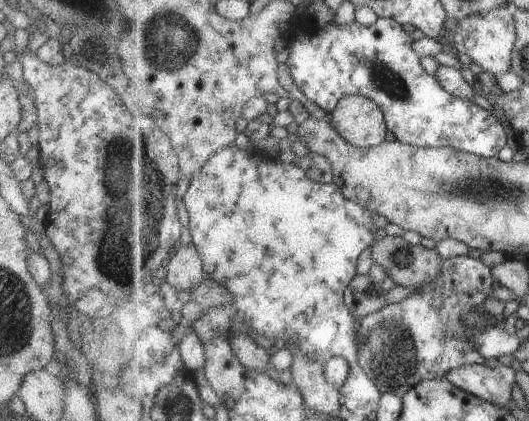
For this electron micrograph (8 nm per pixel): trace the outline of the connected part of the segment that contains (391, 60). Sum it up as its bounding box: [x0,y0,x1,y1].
[286,18,506,157]

